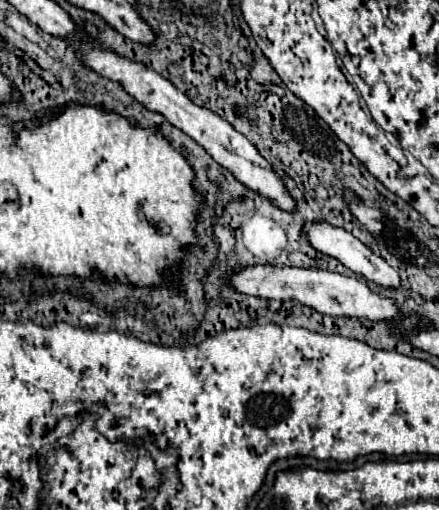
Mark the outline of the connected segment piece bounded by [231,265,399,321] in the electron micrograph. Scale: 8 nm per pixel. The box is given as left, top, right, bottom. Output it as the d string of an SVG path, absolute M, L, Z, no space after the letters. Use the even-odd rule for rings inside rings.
M257 265L247 267L231 277L233 289L245 295L255 295L263 299L297 299L299 303L333 317L363 317L369 321L381 319L397 319L399 311L393 299L381 297L373 293L365 283L357 279L343 277L339 273L331 273L325 269L297 269L297 267L273 267L273 265Z

